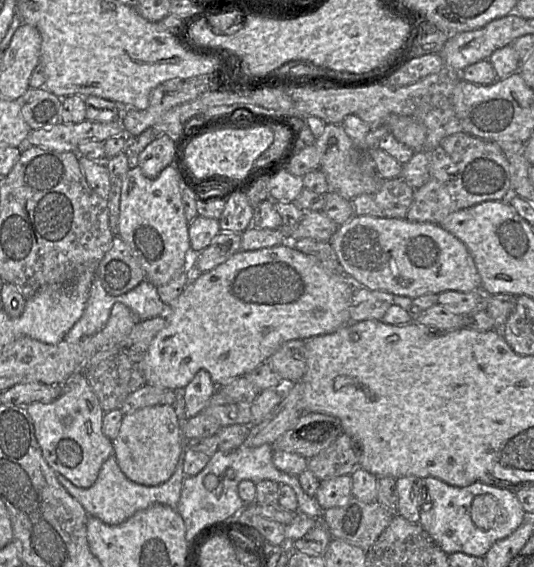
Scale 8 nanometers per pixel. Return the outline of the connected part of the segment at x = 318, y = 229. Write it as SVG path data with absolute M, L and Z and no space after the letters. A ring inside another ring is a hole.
M275 201L275 207L282 218L280 229L288 243L305 238L330 241L339 228L323 211L303 208L297 202Z

